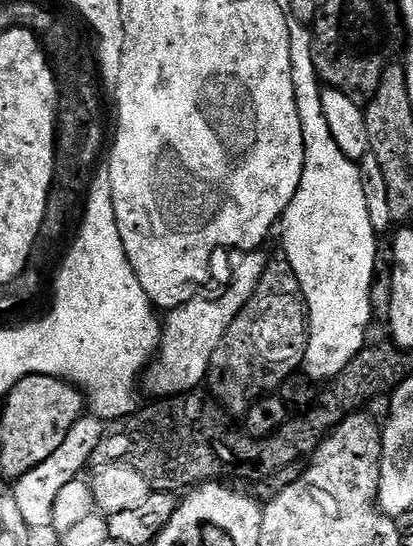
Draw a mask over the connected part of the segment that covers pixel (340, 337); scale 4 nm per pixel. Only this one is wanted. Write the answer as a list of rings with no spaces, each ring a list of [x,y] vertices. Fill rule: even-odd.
[[[289,18],[290,25],[290,69],[294,77],[294,97],[298,105],[298,121],[302,121],[304,142],[304,168],[298,193],[284,211],[283,258],[294,269],[300,291],[304,294],[304,305],[308,312],[308,344],[302,364],[303,374],[317,381],[331,381],[336,378],[358,352],[366,346],[368,322],[374,316],[370,305],[370,281],[378,262],[376,239],[378,232],[370,225],[370,213],[366,210],[366,193],[362,190],[362,177],[357,160],[346,157],[330,134],[326,113],[322,113],[322,80],[314,69],[312,33],[305,24]]]

